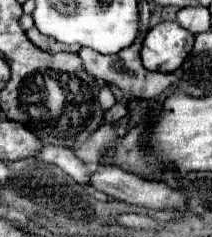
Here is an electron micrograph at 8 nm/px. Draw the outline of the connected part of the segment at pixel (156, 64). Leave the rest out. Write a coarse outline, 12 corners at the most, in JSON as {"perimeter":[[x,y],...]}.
{"perimeter":[[158,22],[142,40],[146,70],[174,72],[194,46],[178,22]]}

